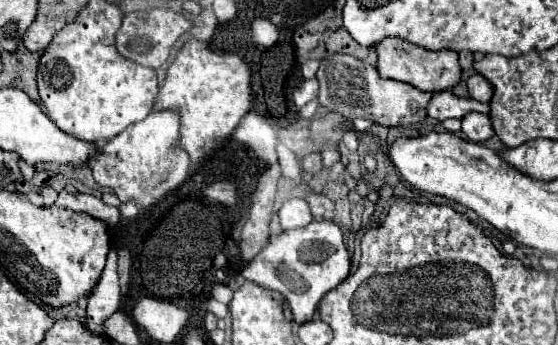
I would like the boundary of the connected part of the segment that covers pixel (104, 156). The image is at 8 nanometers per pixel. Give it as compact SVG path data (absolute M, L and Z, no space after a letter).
M176 110L154 112L142 122L128 126L122 134L104 144L92 160L88 160L94 180L100 186L108 186L120 198L120 202L134 202L146 210L156 206L168 194L172 194L188 176L188 154L176 148L180 116Z

